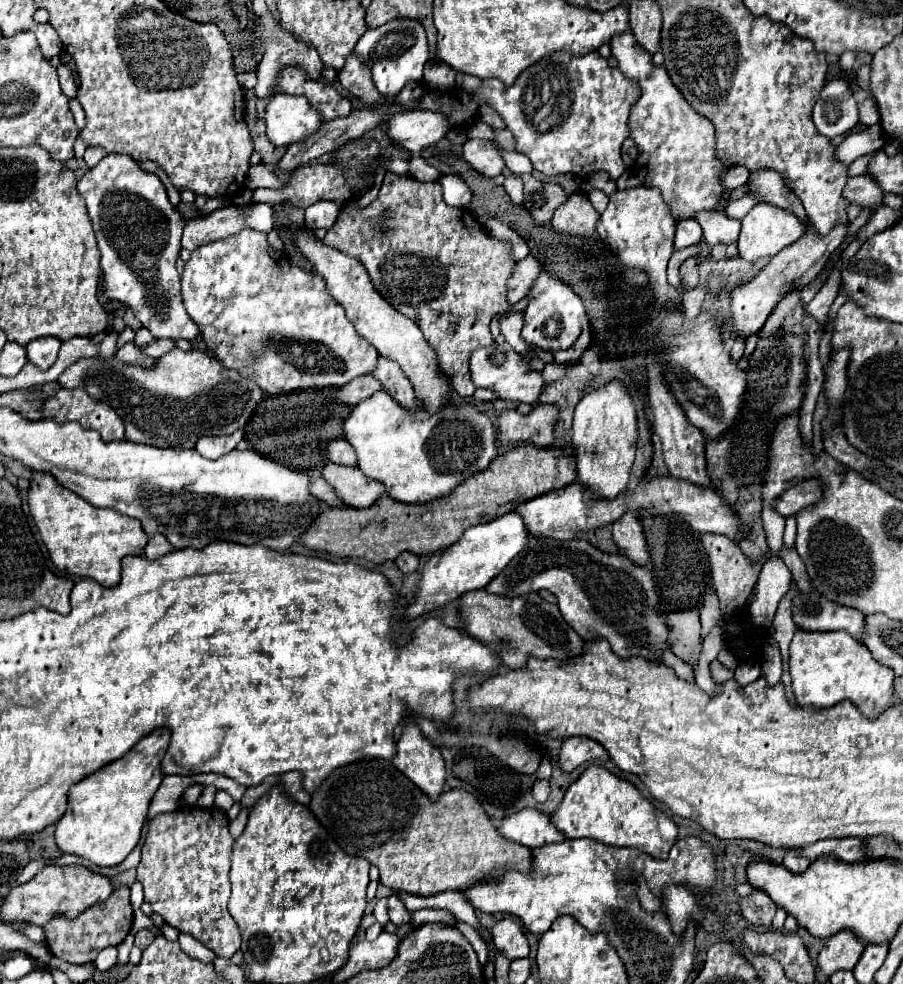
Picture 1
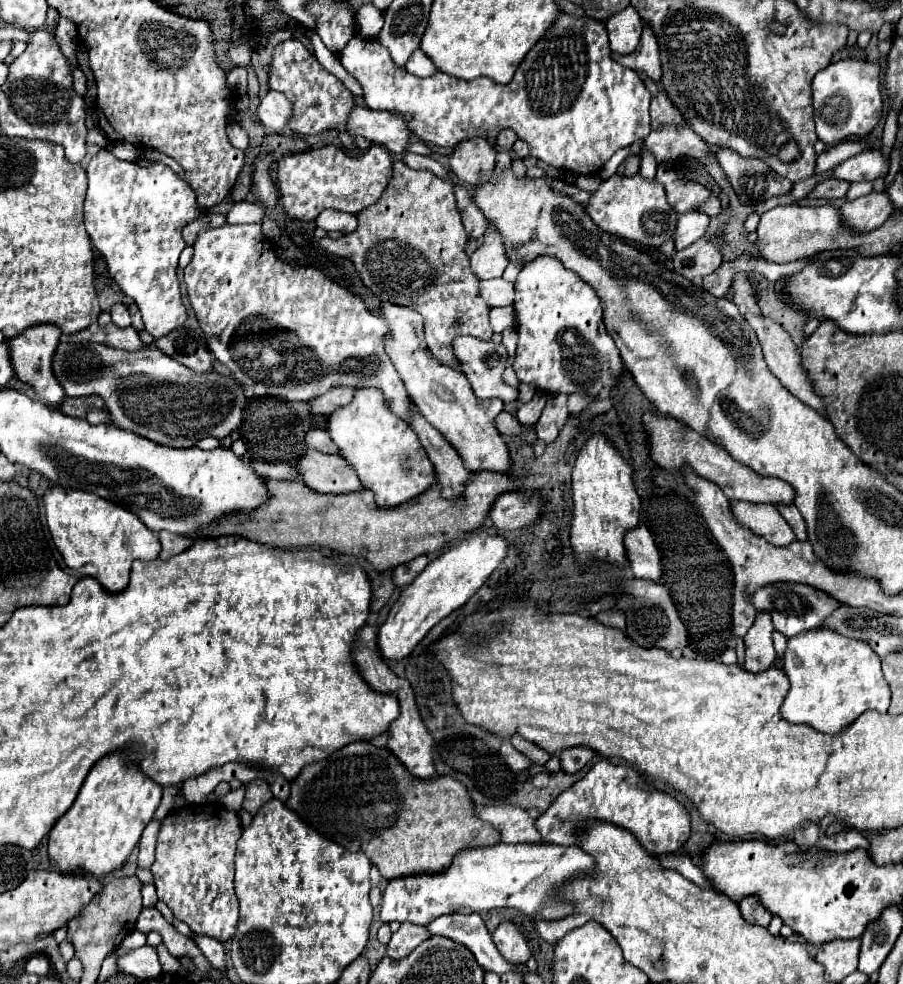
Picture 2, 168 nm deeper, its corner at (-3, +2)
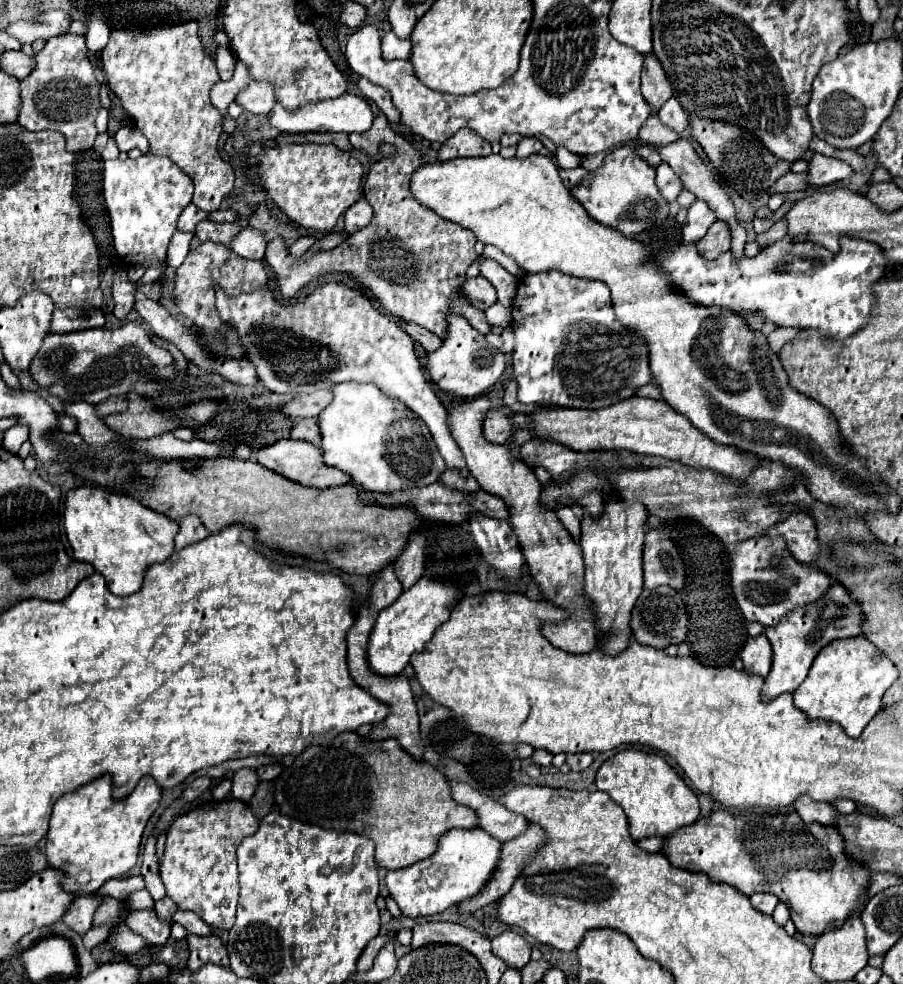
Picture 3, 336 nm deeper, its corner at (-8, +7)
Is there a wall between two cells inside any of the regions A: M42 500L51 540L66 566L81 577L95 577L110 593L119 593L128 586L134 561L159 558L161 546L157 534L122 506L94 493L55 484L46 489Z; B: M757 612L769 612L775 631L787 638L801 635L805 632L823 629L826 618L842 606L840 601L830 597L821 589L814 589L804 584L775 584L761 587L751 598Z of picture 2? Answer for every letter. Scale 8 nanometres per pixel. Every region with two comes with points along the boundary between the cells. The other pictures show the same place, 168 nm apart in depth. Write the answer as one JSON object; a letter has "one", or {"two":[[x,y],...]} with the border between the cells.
{"A":"one","B":"one"}

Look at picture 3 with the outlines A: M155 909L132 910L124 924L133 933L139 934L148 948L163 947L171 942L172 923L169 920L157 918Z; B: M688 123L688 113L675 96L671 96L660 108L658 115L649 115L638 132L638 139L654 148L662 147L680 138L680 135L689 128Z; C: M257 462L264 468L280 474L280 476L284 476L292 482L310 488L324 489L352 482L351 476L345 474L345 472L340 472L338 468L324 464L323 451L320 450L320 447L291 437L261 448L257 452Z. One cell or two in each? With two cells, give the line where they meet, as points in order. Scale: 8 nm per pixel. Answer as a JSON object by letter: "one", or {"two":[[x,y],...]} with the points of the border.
{"A":"one","B":{"two":[[658,115],[658,118],[665,125],[679,135]]},"C":"one"}

